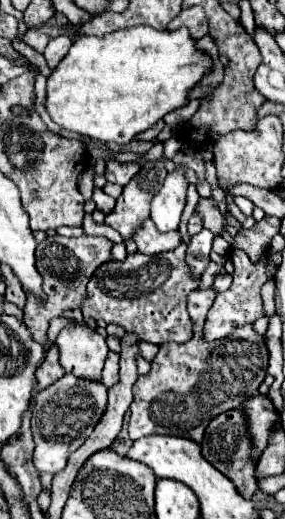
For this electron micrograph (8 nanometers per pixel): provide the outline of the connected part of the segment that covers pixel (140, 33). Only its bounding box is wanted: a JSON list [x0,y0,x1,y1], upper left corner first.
[44,25,210,143]

